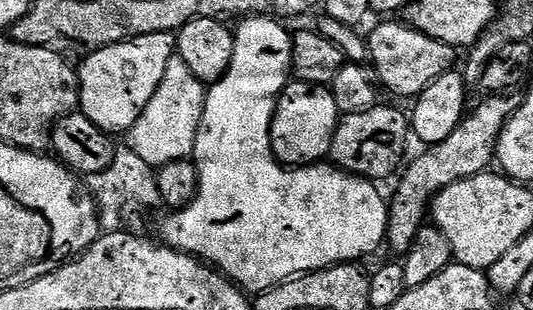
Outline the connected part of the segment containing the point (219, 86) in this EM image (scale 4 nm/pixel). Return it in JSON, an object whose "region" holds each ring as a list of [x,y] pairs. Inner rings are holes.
{"region":[[[253,16],[243,19],[235,27],[236,44],[234,46],[234,60],[230,60],[230,68],[216,82],[207,87],[204,95],[204,111],[200,121],[200,131],[196,137],[196,148],[194,161],[198,172],[198,188],[192,203],[183,207],[179,212],[172,212],[168,219],[160,226],[161,243],[167,244],[174,250],[183,250],[185,254],[199,258],[200,261],[208,263],[209,266],[220,271],[226,278],[231,278],[241,290],[245,292],[259,292],[270,288],[274,284],[284,282],[295,274],[305,274],[321,270],[327,266],[333,266],[339,262],[355,262],[364,260],[367,254],[372,254],[381,245],[385,245],[388,237],[388,208],[389,203],[380,195],[380,190],[375,181],[367,178],[359,178],[356,174],[348,174],[332,164],[313,164],[299,168],[281,166],[272,154],[272,141],[270,140],[270,128],[272,127],[273,103],[248,102],[248,86],[276,86],[280,88],[289,81],[292,74],[292,34],[287,30],[283,21],[267,16]]]}

